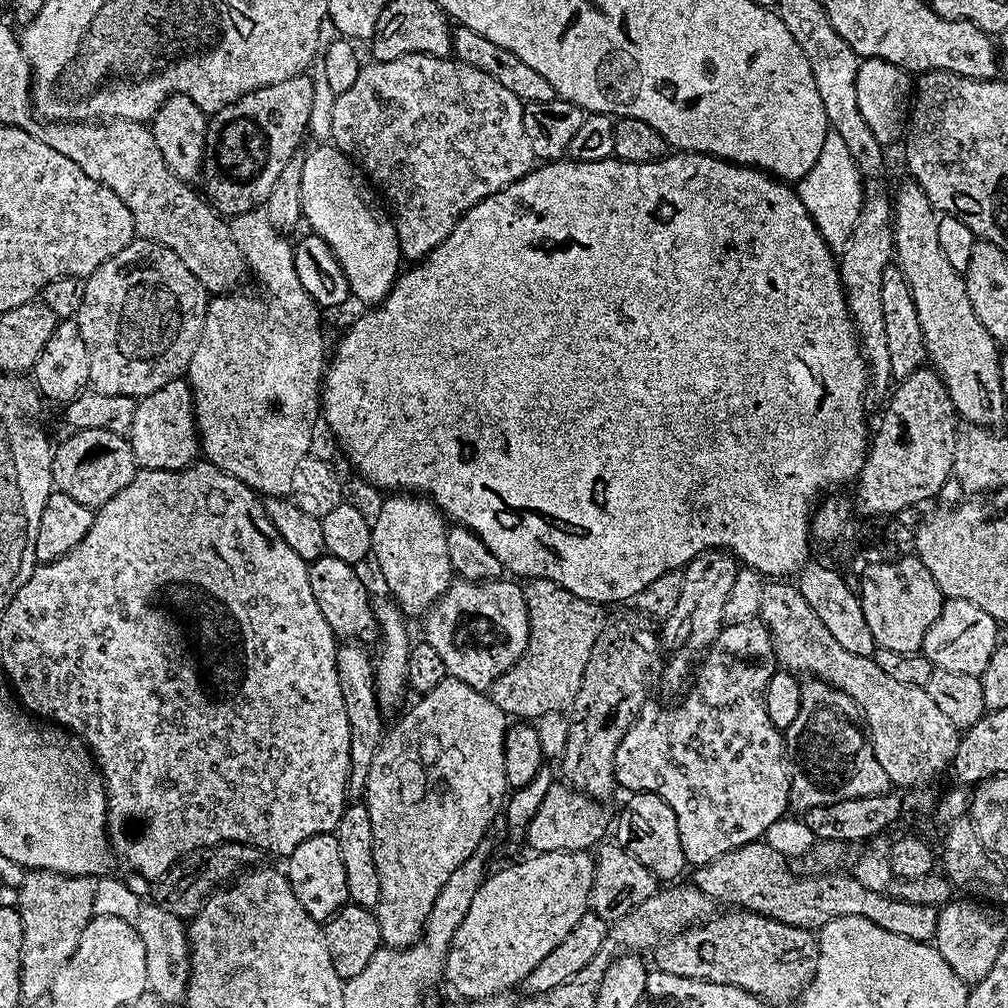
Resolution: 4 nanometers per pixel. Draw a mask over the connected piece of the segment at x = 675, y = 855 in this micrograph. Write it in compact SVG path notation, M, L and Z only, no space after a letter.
M633 792L627 798L629 800L625 802L620 817L617 820L615 817L614 820L615 843L634 854L634 858L638 858L638 862L642 862L646 870L656 875L657 881L675 881L679 877L676 875L686 868L686 861L682 854L682 842L674 810L654 792Z

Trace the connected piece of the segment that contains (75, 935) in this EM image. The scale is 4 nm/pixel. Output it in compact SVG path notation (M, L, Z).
M32 870L18 889L22 918L22 958L20 959L20 999L39 1002L48 994L54 974L78 950L82 930L93 918L96 886L91 876L67 876L61 872Z

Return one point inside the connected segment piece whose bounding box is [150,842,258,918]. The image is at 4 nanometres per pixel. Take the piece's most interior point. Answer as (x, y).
(182, 891)

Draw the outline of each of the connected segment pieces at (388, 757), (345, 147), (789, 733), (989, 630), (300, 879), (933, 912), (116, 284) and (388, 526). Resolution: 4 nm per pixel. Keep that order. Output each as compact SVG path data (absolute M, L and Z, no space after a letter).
M445 675L434 690L423 693L420 700L392 729L390 727L383 733L383 740L380 748L374 754L370 765L369 780L366 791L366 803L370 810L370 826L374 828L374 862L378 866L378 882L380 883L380 897L375 906L376 921L380 927L381 941L386 942L389 948L405 947L407 936L416 938L424 931L424 923L428 920L430 910L434 906L434 898L438 898L438 890L446 886L446 878L466 862L466 858L473 855L479 844L483 843L484 835L488 832L488 827L492 824L492 819L496 816L496 811L501 811L506 800L506 793L509 791L506 770L504 769L504 738L508 734L510 727L509 717L504 715L504 711L492 701L491 695L485 694L481 689L466 686L458 678Z
M410 54L390 62L365 63L354 86L337 95L331 103L331 143L341 152L351 153L386 204L388 199L400 255L408 262L419 262L431 254L450 230L454 230L466 210L522 178L534 167L522 101L510 94L502 82L490 78L490 74L455 58Z
M815 678L800 680L798 718L794 718L794 722L790 722L790 726L783 729L782 732L784 751L790 761L788 798L793 809L813 808L819 804L830 804L834 800L845 800L846 798L881 796L884 792L889 791L888 775L886 770L882 770L882 762L878 762L878 758L874 754L872 741L868 739L865 729L861 727L861 720L860 707L833 684L827 684L825 680Z
M945 599L938 618L934 618L934 626L926 630L924 639L924 657L932 663L933 668L954 670L954 674L970 674L980 676L986 670L986 662L990 662L990 654L994 654L998 643L996 637L998 622L982 606L974 606L974 602Z
M323 832L317 836L306 838L302 846L287 853L288 868L286 875L294 890L294 898L317 922L327 922L349 903L346 890L346 869L342 867L342 854L338 850L338 842L331 832Z
M757 842L735 848L710 862L699 865L693 871L696 873L690 876L690 880L702 894L706 894L709 898L715 900L717 905L731 906L733 909L745 912L758 912L762 916L768 916L772 920L789 924L795 928L819 930L826 926L826 922L830 922L834 918L861 916L870 922L874 922L874 926L882 926L882 930L886 930L890 934L898 934L907 940L928 942L936 935L939 911L934 905L918 905L917 903L896 899L892 894L866 890L866 886L862 886L862 882L858 882L855 875L848 873L847 876L844 870L827 874L804 874L808 876L799 876L798 873L792 872L792 868L788 864L791 863L785 856L778 854L778 850L774 850L763 842Z
M133 239L114 258L102 262L84 281L86 298L75 314L82 342L88 351L88 378L91 387L102 394L148 396L154 390L177 379L187 369L196 349L206 318L210 293L186 270L186 265L174 250L155 240Z
M392 494L380 504L372 525L372 551L391 599L405 617L423 617L447 590L454 578L446 546L449 525L444 514L427 498L416 494Z

